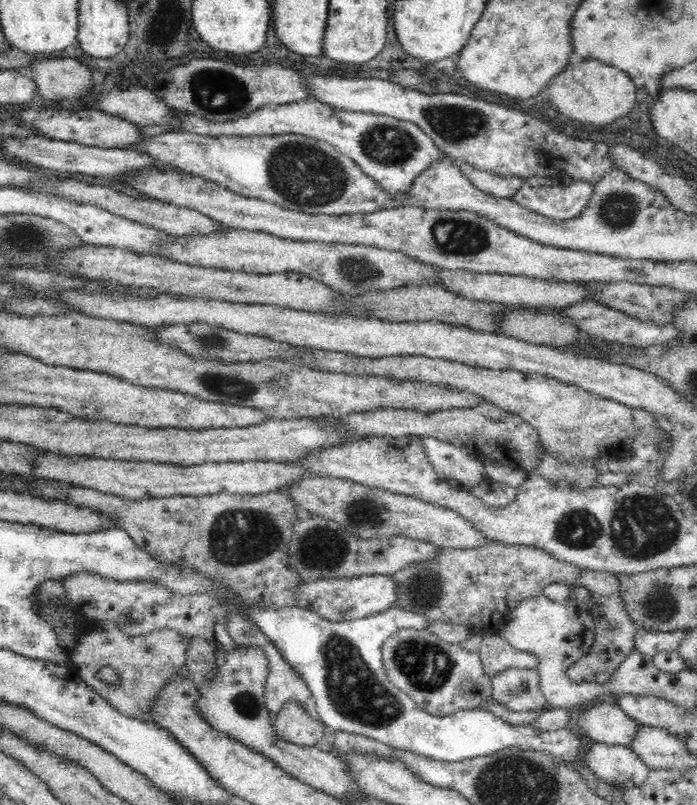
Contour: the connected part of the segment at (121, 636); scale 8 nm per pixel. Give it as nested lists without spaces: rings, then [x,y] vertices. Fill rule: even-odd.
[[[96,621],[94,630],[79,640],[71,654],[71,662],[76,673],[120,714],[143,720],[146,712],[151,710],[158,690],[172,678],[172,674],[185,669],[188,660],[186,641],[187,638],[173,628],[162,628],[146,634],[128,634],[115,622]],[[104,667],[110,667],[118,673],[118,684],[109,684],[99,677]]]

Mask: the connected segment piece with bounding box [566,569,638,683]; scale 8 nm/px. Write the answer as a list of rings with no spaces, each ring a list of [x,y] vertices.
[[[582,569],[576,584],[582,585],[590,597],[594,600],[594,608],[590,611],[595,622],[595,639],[588,653],[573,665],[566,668],[566,675],[571,681],[583,682],[606,682],[614,670],[635,648],[635,638],[638,626],[628,616],[625,602],[622,596],[620,579],[618,575],[607,571]]]

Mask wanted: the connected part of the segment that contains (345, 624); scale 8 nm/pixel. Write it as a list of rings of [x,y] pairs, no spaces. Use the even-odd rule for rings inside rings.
[[[392,606],[384,612],[370,615],[366,618],[342,619],[334,622],[323,618],[314,611],[296,607],[276,609],[262,607],[261,609],[238,610],[247,614],[266,633],[284,655],[284,658],[302,675],[312,694],[311,706],[317,712],[318,719],[335,731],[354,732],[368,738],[375,738],[388,746],[400,748],[435,761],[460,762],[469,758],[486,756],[500,752],[505,748],[519,746],[533,747],[534,750],[545,750],[554,756],[564,756],[568,764],[574,764],[580,739],[567,726],[557,731],[547,733],[532,733],[525,725],[514,726],[504,721],[492,712],[486,710],[458,710],[455,714],[435,716],[425,712],[418,703],[405,692],[402,692],[390,679],[383,665],[383,644],[393,634],[402,629],[424,630],[432,624],[425,614],[416,610],[402,610]]]

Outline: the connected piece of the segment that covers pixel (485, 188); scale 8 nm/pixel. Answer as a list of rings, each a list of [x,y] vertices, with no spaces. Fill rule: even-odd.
[[[471,164],[464,166],[464,173],[479,188],[481,194],[490,195],[498,199],[513,200],[514,195],[521,189],[524,181],[528,178],[523,176],[494,174],[488,170],[478,170]]]

